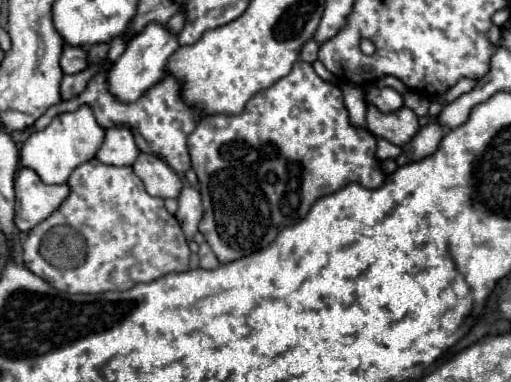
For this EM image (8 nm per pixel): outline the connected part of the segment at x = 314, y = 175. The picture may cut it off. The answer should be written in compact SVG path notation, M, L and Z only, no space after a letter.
M296 61L292 71L270 89L258 91L240 115L206 115L188 137L188 149L192 167L200 179L200 195L206 209L200 221L200 233L206 237L208 245L212 243L214 255L222 263L236 261L266 247L270 243L270 225L280 229L280 225L302 221L316 199L348 183L376 189L386 177L376 159L376 137L366 129L354 129L350 125L342 91L322 81L314 67L304 61Z

